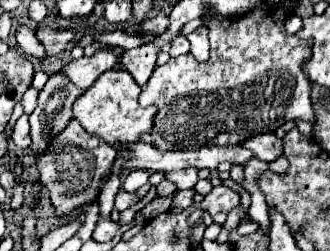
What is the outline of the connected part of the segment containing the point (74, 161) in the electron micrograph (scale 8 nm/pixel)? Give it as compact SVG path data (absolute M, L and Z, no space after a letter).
M72 119L68 129L52 141L52 149L48 149L46 157L42 157L36 167L40 173L40 183L50 193L50 203L56 209L56 217L66 217L76 213L80 207L92 203L100 193L100 183L110 175L116 161L116 147L110 147L100 137L94 137L84 131L84 127Z

